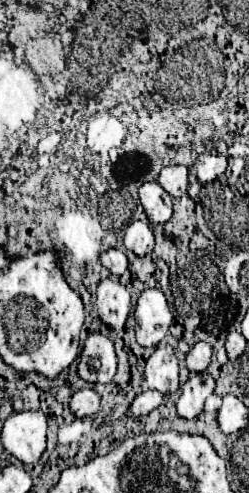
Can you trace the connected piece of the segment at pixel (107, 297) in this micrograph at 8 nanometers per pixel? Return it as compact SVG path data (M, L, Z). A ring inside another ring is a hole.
M115 277L103 279L97 287L97 309L99 309L99 319L107 327L123 329L131 311L129 291Z

